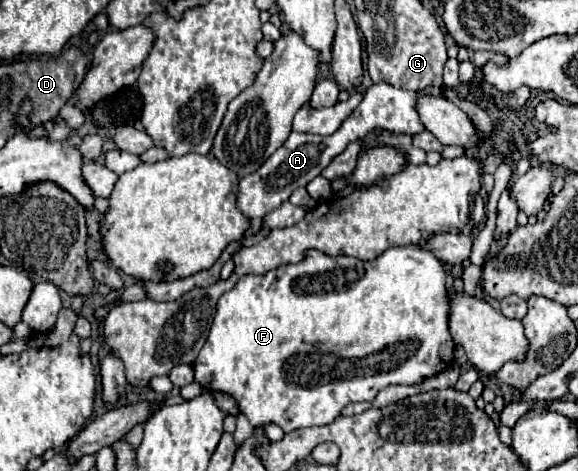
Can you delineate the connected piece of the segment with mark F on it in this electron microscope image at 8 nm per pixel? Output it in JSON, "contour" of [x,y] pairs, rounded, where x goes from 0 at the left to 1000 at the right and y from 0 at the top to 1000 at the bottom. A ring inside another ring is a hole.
{"contour":[[[727,518],[678,522],[644,556],[630,556],[606,544],[571,548],[564,539],[550,539],[550,531],[536,531],[536,539],[529,539],[529,548],[516,565],[488,565],[481,573],[467,573],[467,582],[457,586],[419,586],[398,620],[384,624],[374,650],[370,688],[363,696],[356,730],[346,743],[343,760],[336,764],[336,807],[363,832],[384,832],[401,841],[412,854],[415,875],[433,892],[439,909],[481,900],[491,917],[505,917],[529,904],[571,900],[578,887],[588,883],[588,870],[606,854],[630,854],[630,849],[644,854],[647,841],[675,815],[723,815],[744,798],[761,794],[782,773],[785,726],[775,692],[779,650],[772,641],[772,628],[775,624],[772,624],[768,565],[740,527]]]}

